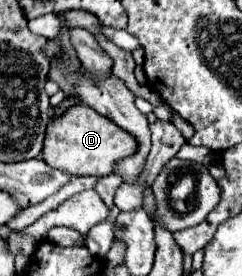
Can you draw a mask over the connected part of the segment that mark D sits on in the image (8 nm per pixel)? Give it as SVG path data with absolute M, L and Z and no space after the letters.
M73 104L57 118L51 118L45 130L45 142L43 142L43 160L67 174L75 176L107 176L113 172L113 164L121 156L129 156L137 144L133 144L133 136L129 132L123 132L123 128L117 128L111 120L105 120L99 112L85 104Z

